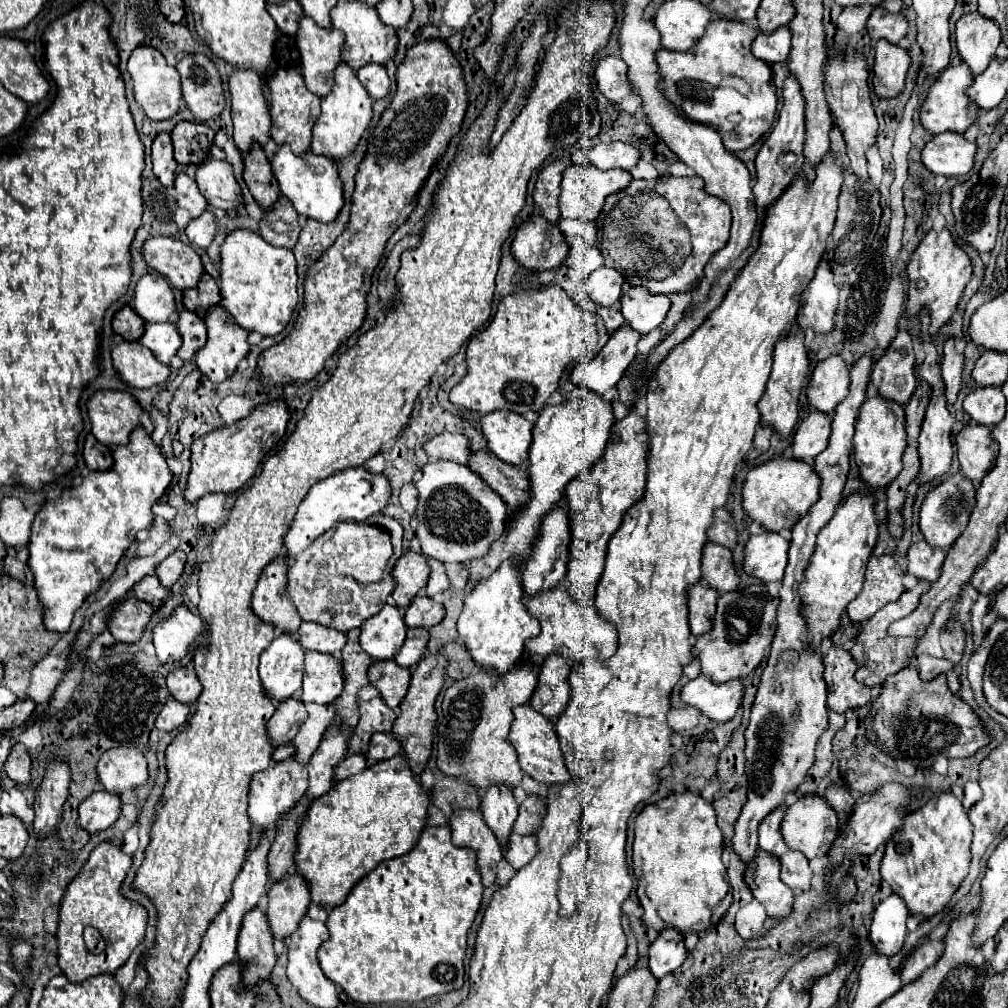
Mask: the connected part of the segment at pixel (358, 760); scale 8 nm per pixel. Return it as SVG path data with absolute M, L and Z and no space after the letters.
M364 753L348 755L344 761L340 761L340 765L336 765L336 781L342 781L342 779L356 775L356 773L362 773L364 769L366 769Z

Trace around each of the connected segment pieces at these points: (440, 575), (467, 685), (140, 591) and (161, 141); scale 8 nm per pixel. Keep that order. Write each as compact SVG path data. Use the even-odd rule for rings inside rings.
M428 559L428 565L430 565L430 579L428 579L428 585L424 589L424 595L426 597L434 597L446 589L450 589L450 579L446 577L446 571L444 571L444 563L436 561L436 559Z
M518 663L504 677L492 677L492 673L478 669L446 689L442 701L444 719L438 723L440 771L452 777L464 777L478 789L486 789L490 783L506 783L514 789L522 781L518 755L508 733L514 721L512 709L528 703L536 691L538 669L534 663Z
M146 575L142 581L138 581L134 587L132 587L132 593L134 597L138 599L144 599L146 603L152 603L154 607L158 607L158 601L166 601L168 597L172 597L170 589L164 589L158 581L156 575Z
M160 133L154 143L152 143L152 165L154 165L154 175L164 187L174 185L176 177L176 159L172 155L172 139L168 133Z

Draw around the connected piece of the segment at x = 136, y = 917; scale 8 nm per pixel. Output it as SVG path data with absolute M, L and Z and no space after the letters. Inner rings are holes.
M104 841L90 853L90 859L84 863L80 873L68 883L66 895L60 905L56 941L58 965L72 983L84 981L100 973L114 973L128 961L132 951L142 943L148 923L148 911L138 901L126 899L120 891L130 867L132 855L124 853L122 845L114 841ZM86 925L94 925L106 937L108 947L104 953L94 955L86 949L82 939L82 931Z

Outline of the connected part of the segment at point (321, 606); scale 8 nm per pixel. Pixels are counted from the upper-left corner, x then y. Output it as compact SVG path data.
M308 551L300 553L300 557L296 557L288 569L288 595L292 597L302 621L314 621L346 633L360 627L362 621L368 619L368 613L344 613L344 597L340 597L340 593L326 595L326 589L316 589L316 581L320 581L320 573L316 573L316 559Z

